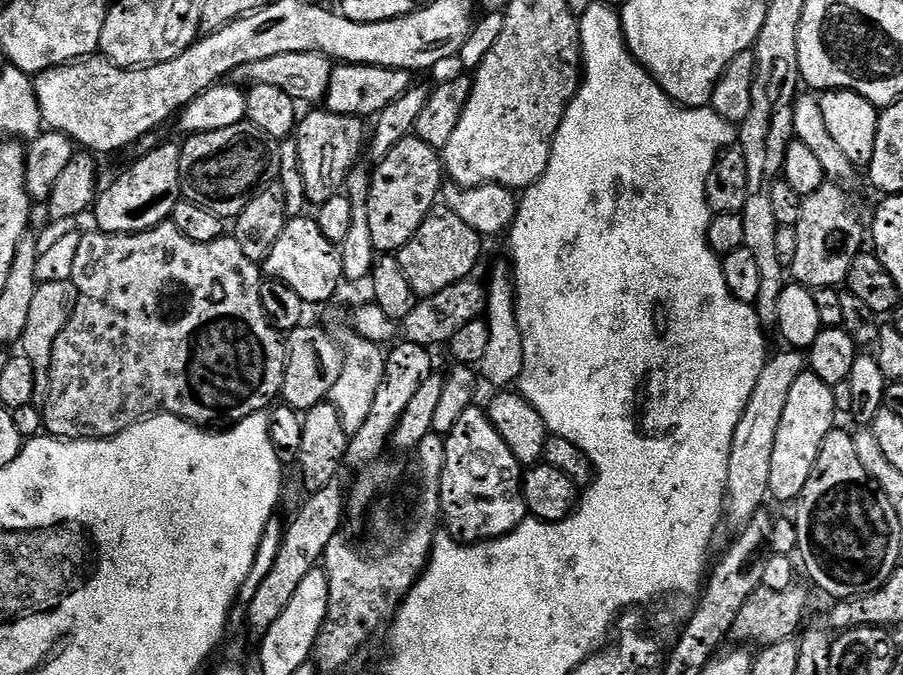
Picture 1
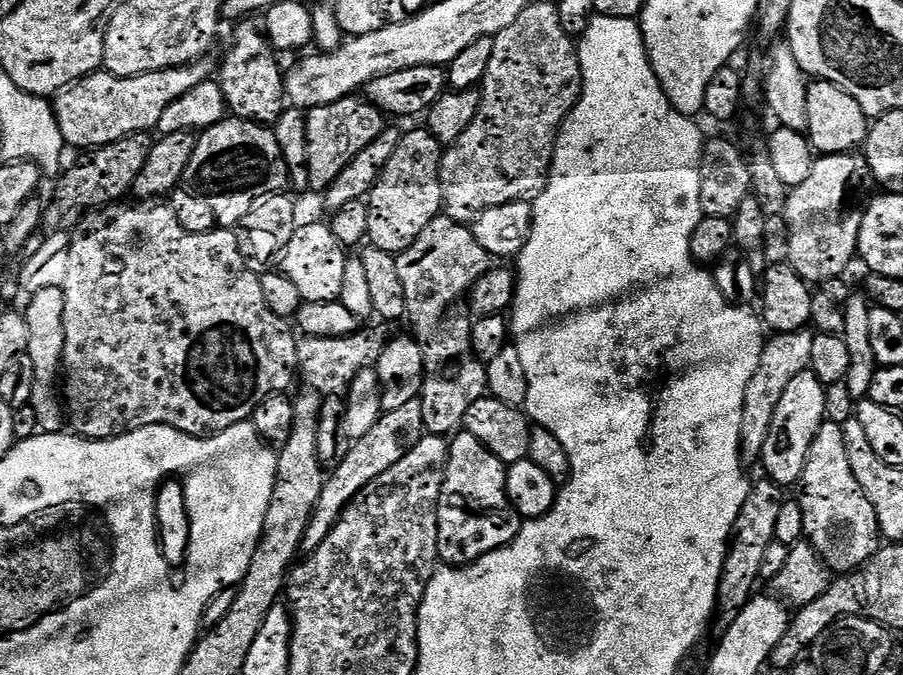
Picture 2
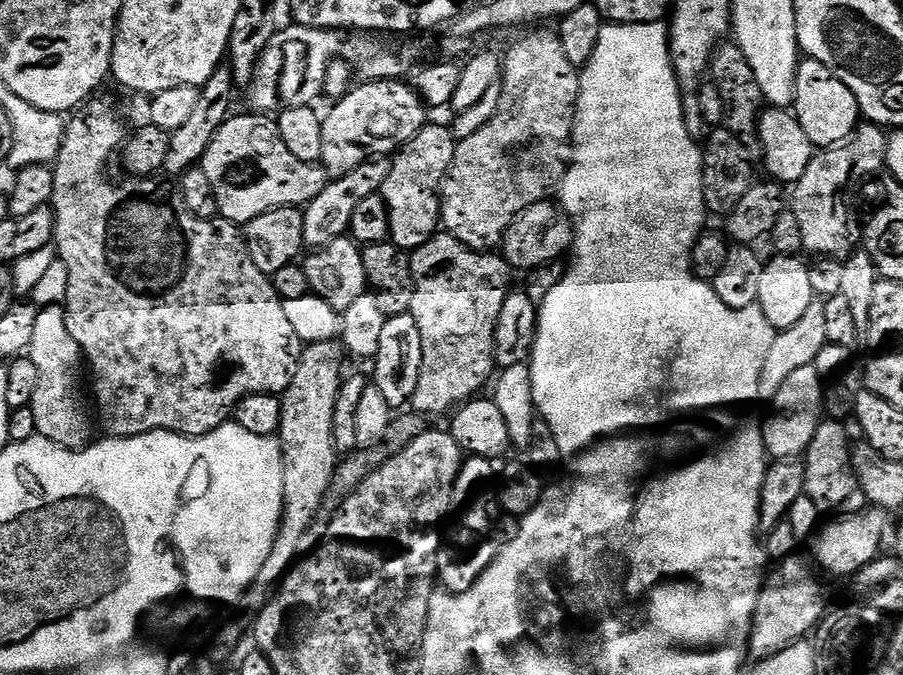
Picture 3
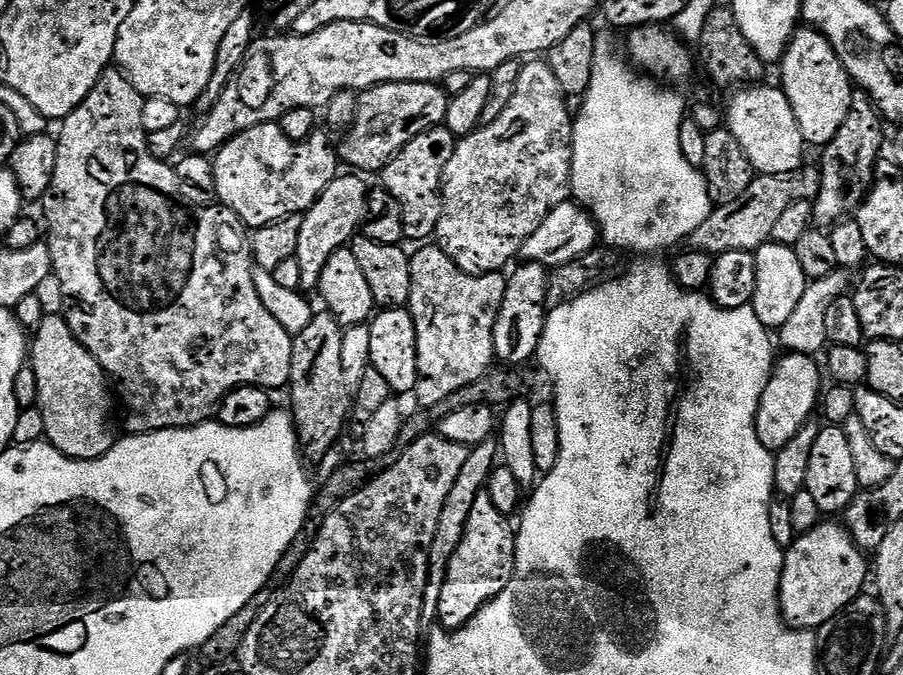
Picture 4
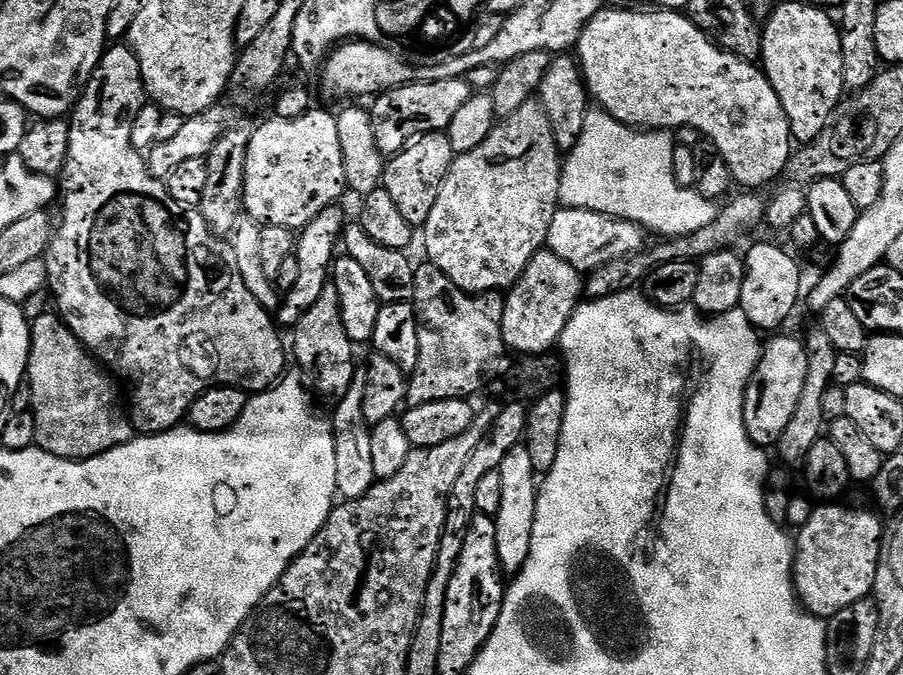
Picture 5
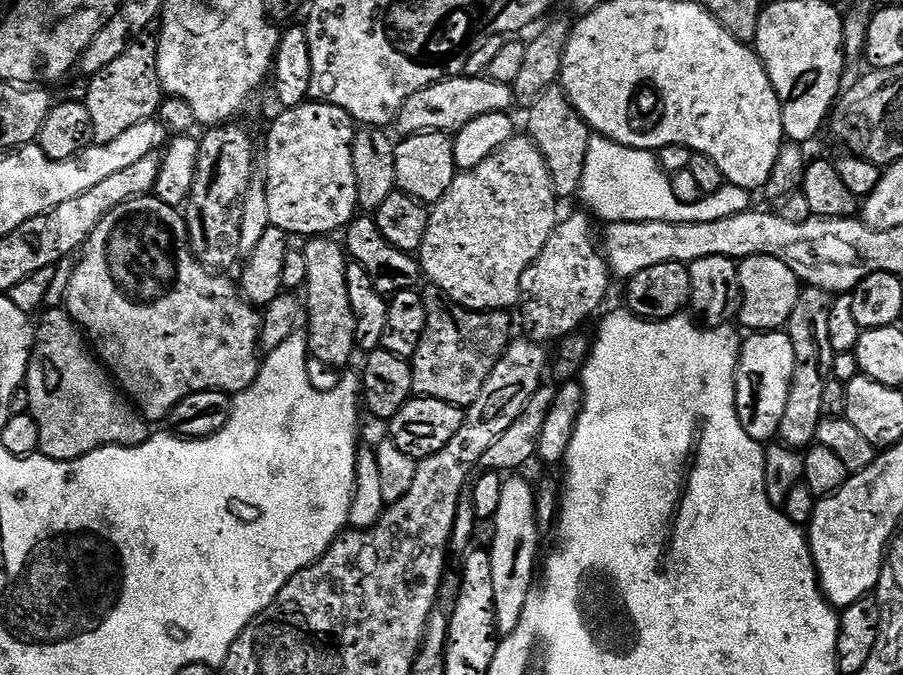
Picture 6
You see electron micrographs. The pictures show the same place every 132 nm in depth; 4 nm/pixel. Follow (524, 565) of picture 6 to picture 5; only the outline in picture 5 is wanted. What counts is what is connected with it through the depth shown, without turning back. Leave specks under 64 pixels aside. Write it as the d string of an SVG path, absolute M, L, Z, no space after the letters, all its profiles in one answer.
M524 443L514 446L514 450L502 458L499 474L502 478L502 506L494 518L498 534L498 558L505 573L515 574L522 571L530 554L538 495L538 473L534 470L534 458Z

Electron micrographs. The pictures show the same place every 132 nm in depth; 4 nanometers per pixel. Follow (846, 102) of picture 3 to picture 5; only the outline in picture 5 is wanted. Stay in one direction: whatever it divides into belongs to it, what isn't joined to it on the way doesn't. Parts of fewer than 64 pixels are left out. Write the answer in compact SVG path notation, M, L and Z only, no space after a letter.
M780 4L773 10L768 25L763 25L762 31L762 71L778 94L782 110L786 110L793 141L806 145L818 138L818 134L822 134L829 118L835 114L837 106L846 96L842 70L842 42L837 21L833 17L831 20L822 9L815 8L812 4Z

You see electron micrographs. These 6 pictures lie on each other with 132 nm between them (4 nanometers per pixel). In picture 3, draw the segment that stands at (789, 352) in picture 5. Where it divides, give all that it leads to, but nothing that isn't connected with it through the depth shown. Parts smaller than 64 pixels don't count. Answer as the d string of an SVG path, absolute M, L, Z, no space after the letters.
M807 364L787 373L783 379L772 400L772 413L769 414L768 421L763 421L762 424L764 450L773 461L795 460L807 453L810 442L814 442L814 434L822 423L824 407L826 384L815 364Z

